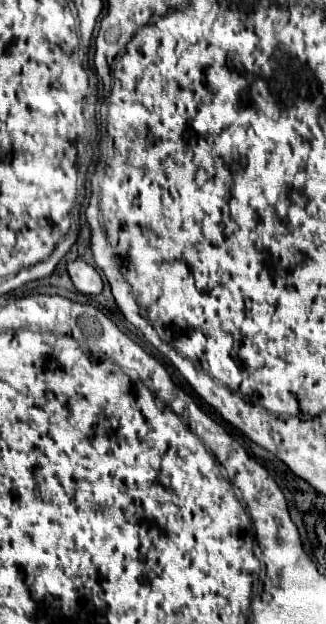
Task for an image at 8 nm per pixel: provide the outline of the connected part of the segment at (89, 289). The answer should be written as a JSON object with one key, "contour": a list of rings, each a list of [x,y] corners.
{"contour":[[[76,259],[76,261],[70,261],[66,269],[68,269],[68,275],[70,275],[74,287],[80,293],[96,295],[96,293],[102,291],[102,287],[104,287],[102,277],[100,277],[100,273],[92,265],[84,263],[82,259]]]}

